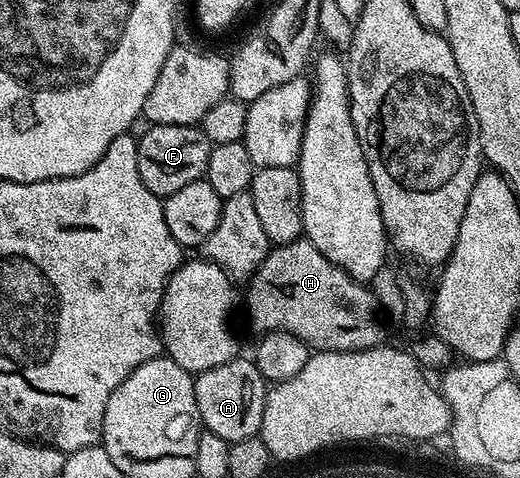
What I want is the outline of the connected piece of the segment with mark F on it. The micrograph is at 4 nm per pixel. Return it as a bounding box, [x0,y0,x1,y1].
[137,124,213,198]

